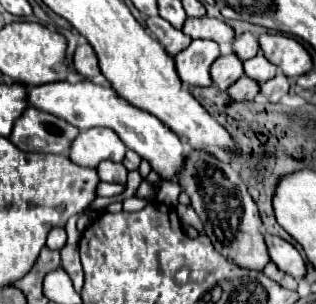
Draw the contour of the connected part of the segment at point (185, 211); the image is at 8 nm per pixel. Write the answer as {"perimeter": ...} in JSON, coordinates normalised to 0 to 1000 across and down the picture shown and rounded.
{"perimeter":[[[560,671],[560,704],[566,704],[566,724],[573,724],[579,737],[604,737],[604,743],[617,743],[617,750],[623,750],[623,757],[642,770],[642,737],[636,737],[630,711],[617,704],[617,691],[611,691],[604,678]]]}

